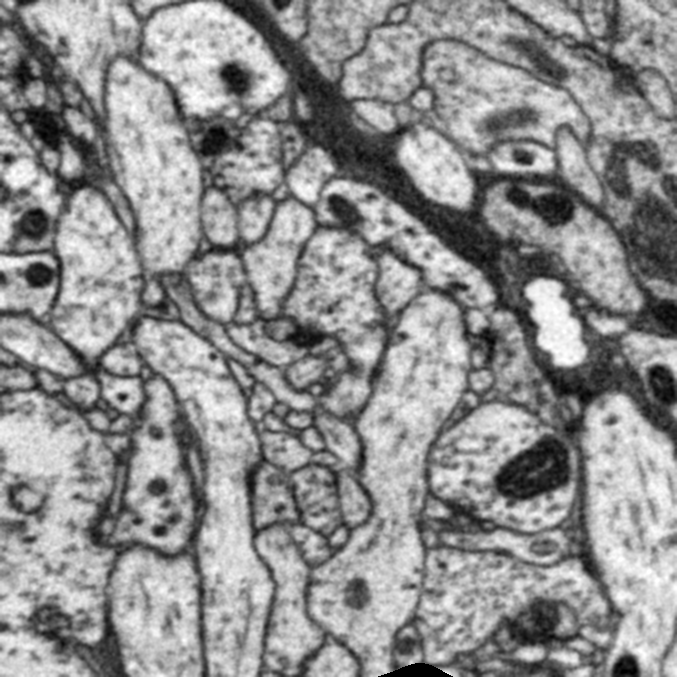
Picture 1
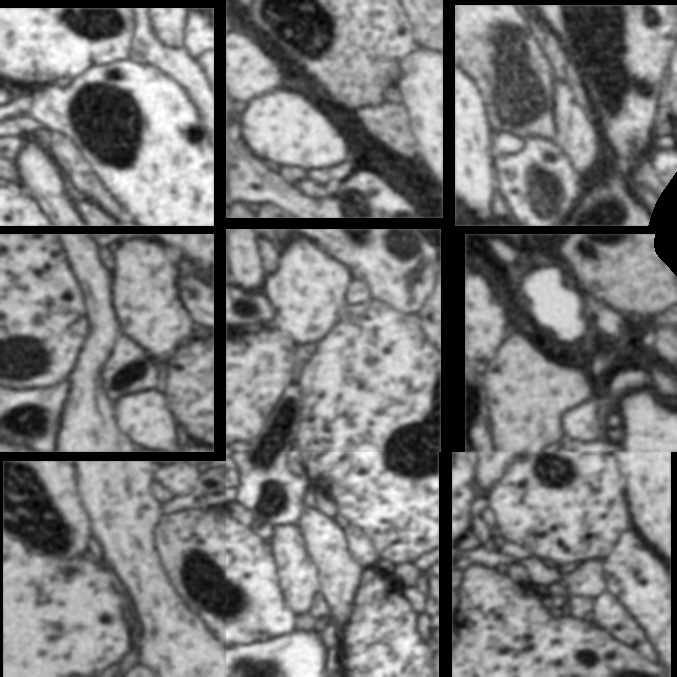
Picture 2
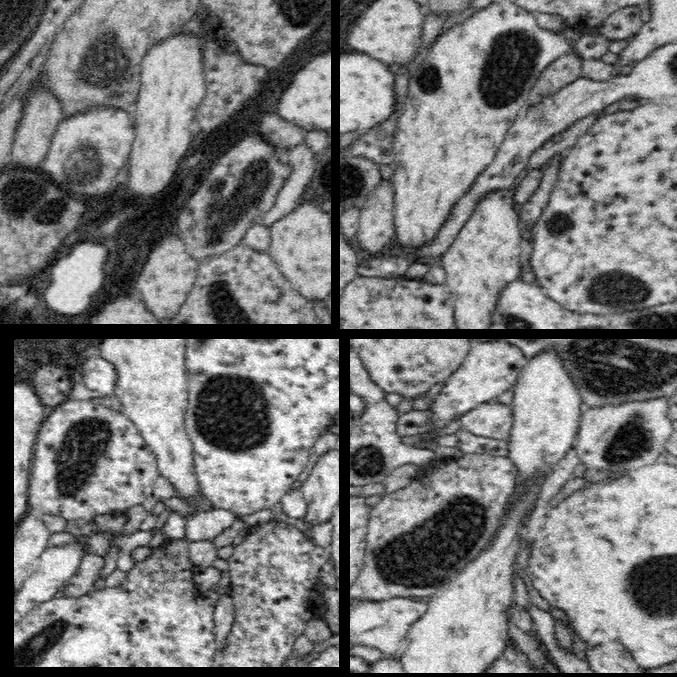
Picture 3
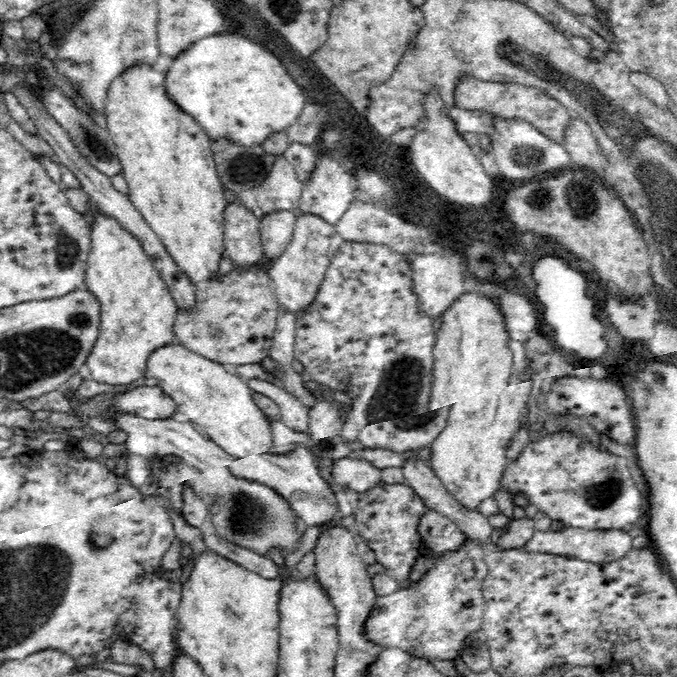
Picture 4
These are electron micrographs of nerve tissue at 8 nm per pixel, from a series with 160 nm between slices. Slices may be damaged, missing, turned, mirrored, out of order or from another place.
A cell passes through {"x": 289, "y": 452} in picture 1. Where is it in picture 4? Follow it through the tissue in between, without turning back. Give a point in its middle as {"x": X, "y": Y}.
{"x": 360, "y": 476}

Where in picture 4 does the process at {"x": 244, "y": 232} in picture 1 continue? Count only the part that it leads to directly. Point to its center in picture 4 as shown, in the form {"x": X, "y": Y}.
{"x": 277, "y": 230}

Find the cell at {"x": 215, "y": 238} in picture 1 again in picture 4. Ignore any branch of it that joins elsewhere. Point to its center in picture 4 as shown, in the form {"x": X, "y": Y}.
{"x": 243, "y": 238}

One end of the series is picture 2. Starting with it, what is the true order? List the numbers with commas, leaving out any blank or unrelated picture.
2, 3, 4, 1

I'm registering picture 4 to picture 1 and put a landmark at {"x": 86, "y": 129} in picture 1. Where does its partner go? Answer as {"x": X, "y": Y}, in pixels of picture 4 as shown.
{"x": 84, "y": 164}

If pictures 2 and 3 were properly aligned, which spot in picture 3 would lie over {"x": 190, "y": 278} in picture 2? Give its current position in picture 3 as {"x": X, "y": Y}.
{"x": 414, "y": 227}

